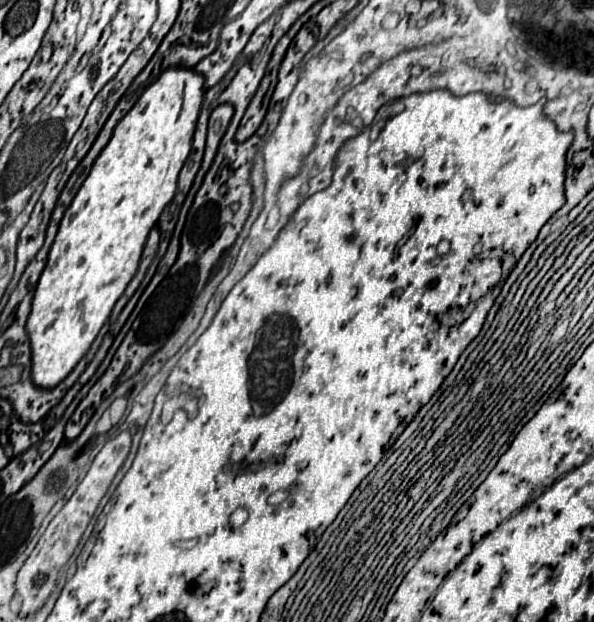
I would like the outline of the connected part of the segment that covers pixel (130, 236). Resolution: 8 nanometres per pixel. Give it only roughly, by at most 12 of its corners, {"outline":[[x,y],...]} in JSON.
{"outline":[[203,75],[117,123],[35,289],[33,381],[85,355],[173,199]]}

